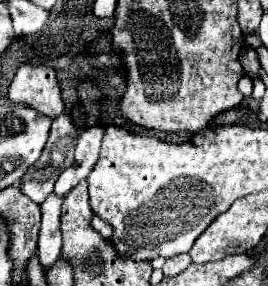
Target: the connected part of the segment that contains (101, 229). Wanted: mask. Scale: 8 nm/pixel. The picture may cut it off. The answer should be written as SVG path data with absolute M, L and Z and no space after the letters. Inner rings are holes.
M97 215L93 216L91 226L95 229L104 239L110 239L113 234L112 227L99 218Z

